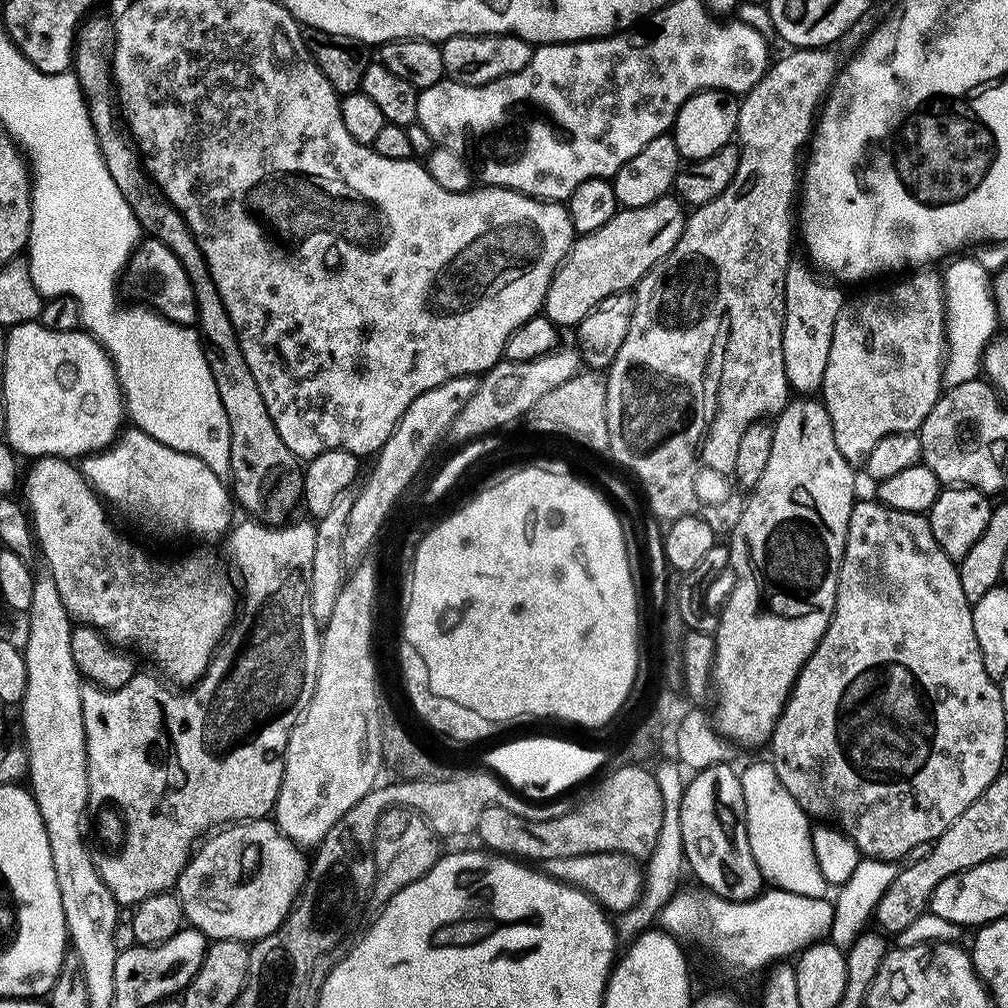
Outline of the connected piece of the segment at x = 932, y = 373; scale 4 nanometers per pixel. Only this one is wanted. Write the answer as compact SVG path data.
M920 270L915 274L905 275L897 284L889 288L880 288L877 292L868 292L861 300L856 300L847 309L841 311L838 326L834 330L834 346L830 346L830 366L826 366L826 378L822 389L822 403L828 408L828 413L834 426L834 438L838 442L838 450L842 450L842 458L846 458L853 466L863 465L869 454L887 436L906 436L919 433L920 427L934 410L945 391L944 366L948 355L948 314L944 307L944 281L941 273L936 270Z

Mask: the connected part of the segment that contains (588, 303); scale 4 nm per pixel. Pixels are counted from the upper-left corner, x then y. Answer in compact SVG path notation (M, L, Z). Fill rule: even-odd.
M669 194L650 206L625 208L617 212L614 218L610 218L610 222L602 226L602 230L594 230L589 236L580 236L572 245L572 253L566 257L564 264L556 272L548 291L544 312L549 322L560 330L579 329L581 322L595 312L602 302L606 302L611 296L631 293L637 284L644 281L646 274L653 272L678 246L688 225L689 213L684 210L685 205L675 195Z

